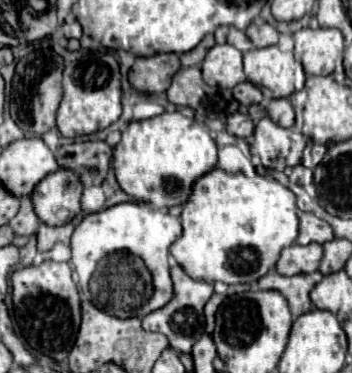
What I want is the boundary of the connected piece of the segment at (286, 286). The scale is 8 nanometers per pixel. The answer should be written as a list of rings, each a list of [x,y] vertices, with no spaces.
[[[268,272],[258,280],[260,290],[278,290],[290,306],[292,316],[300,316],[308,310],[312,310],[312,302],[308,298],[310,290],[316,286],[316,282],[322,280],[320,272],[312,274],[296,274],[296,276],[282,276],[278,272]]]

